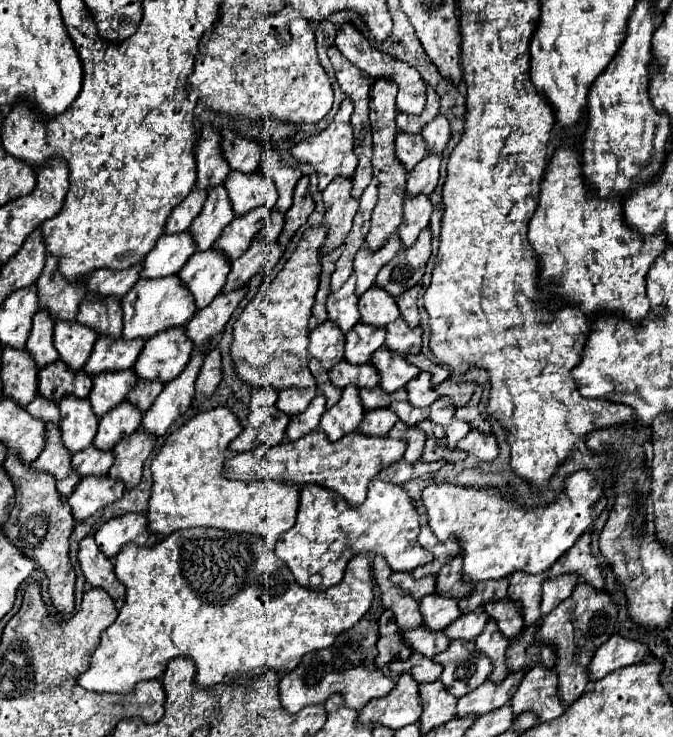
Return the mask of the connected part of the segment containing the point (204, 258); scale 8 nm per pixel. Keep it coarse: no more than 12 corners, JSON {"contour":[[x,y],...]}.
{"contour":[[196,251],[178,277],[204,309],[222,291],[230,259]]}

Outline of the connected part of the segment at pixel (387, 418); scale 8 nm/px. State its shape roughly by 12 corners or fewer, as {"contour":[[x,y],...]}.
{"contour":[[390,409],[364,415],[358,429],[364,435],[384,437],[398,417]]}

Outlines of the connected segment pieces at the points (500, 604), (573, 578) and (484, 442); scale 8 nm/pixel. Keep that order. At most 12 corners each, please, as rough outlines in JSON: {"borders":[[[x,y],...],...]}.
{"borders":[[[488,601],[486,613],[512,639],[524,629],[522,603]],[[576,573],[544,581],[542,615],[572,595]],[[480,429],[458,441],[456,449],[492,461],[498,455],[494,433]]]}

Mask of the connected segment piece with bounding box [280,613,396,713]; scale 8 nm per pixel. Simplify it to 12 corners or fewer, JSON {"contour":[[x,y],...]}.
{"contour":[[368,613],[280,679],[288,713],[344,693],[350,709],[396,685],[374,665]]}

